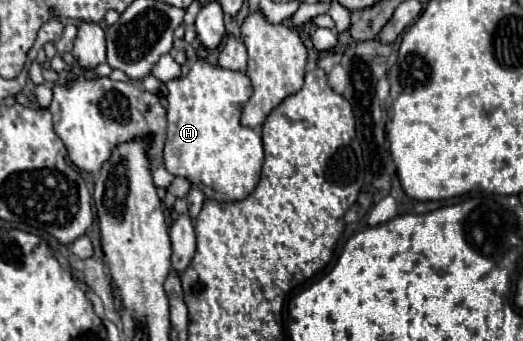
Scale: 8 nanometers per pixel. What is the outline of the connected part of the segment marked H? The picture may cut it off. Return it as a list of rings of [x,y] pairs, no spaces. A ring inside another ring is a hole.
[[[198,59],[184,79],[172,79],[168,87],[168,139],[164,147],[166,169],[190,181],[208,199],[246,199],[260,181],[264,161],[258,131],[240,125],[240,113],[250,99],[252,85],[246,73],[226,71]]]

